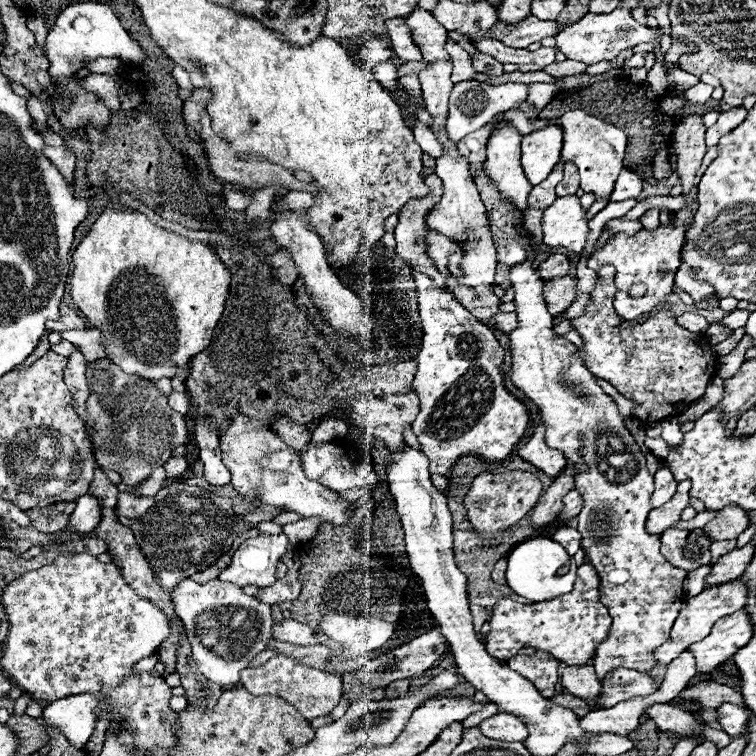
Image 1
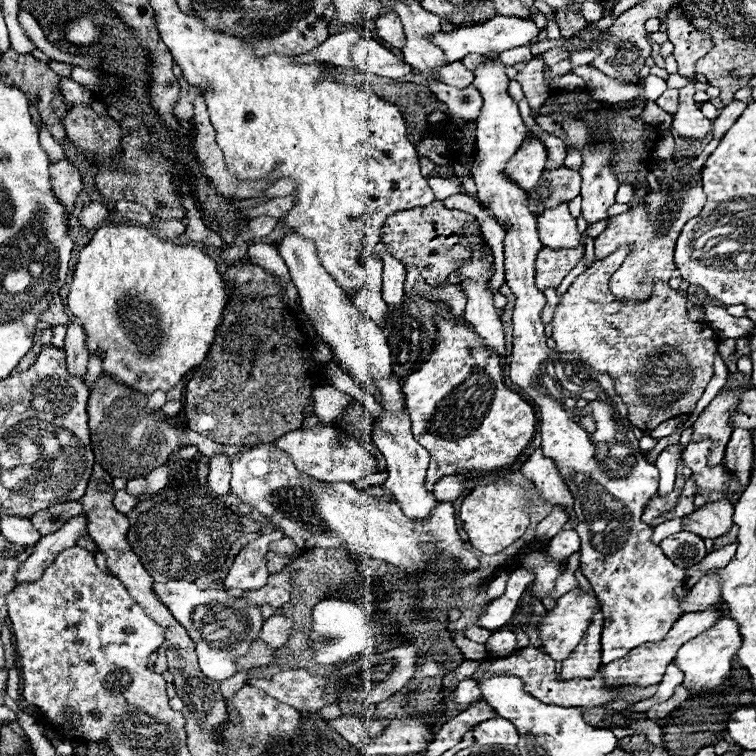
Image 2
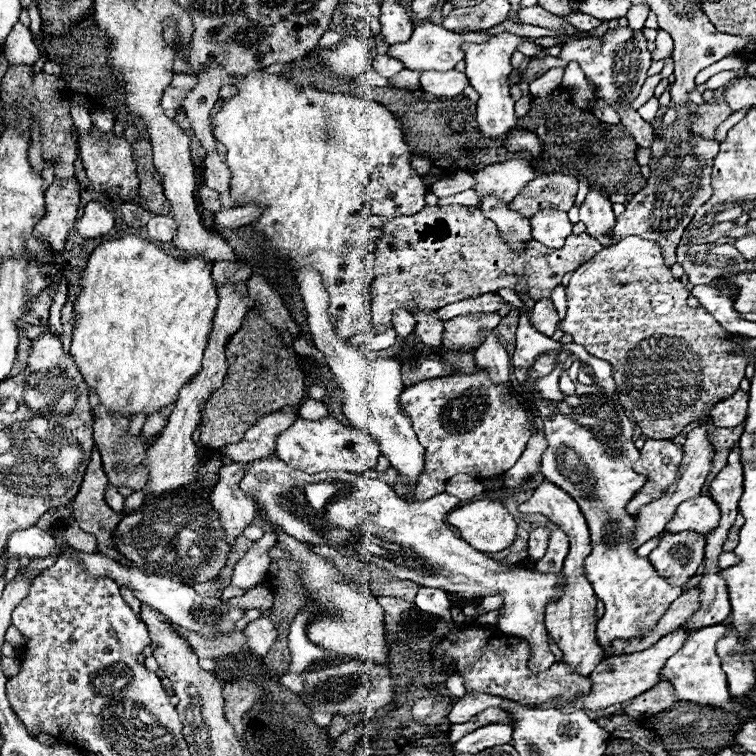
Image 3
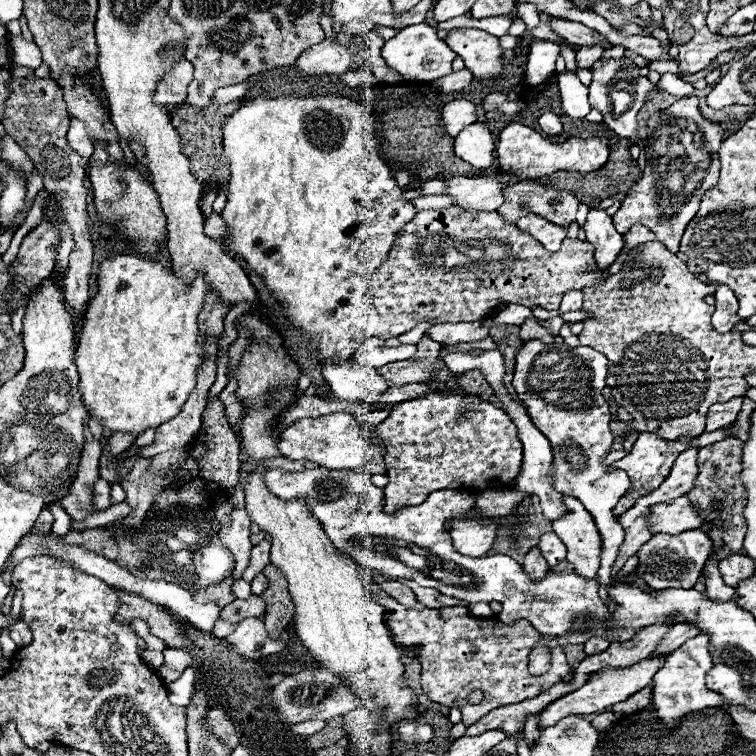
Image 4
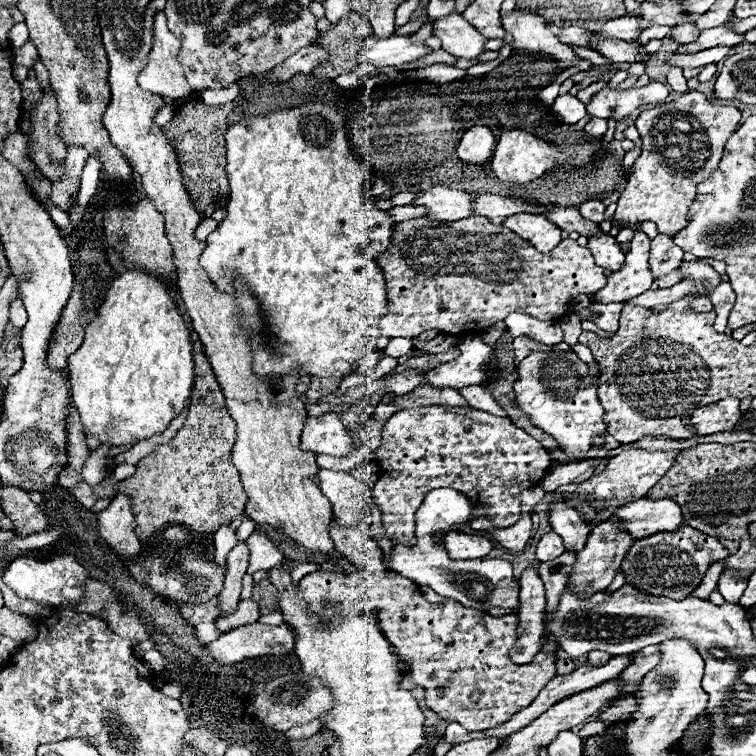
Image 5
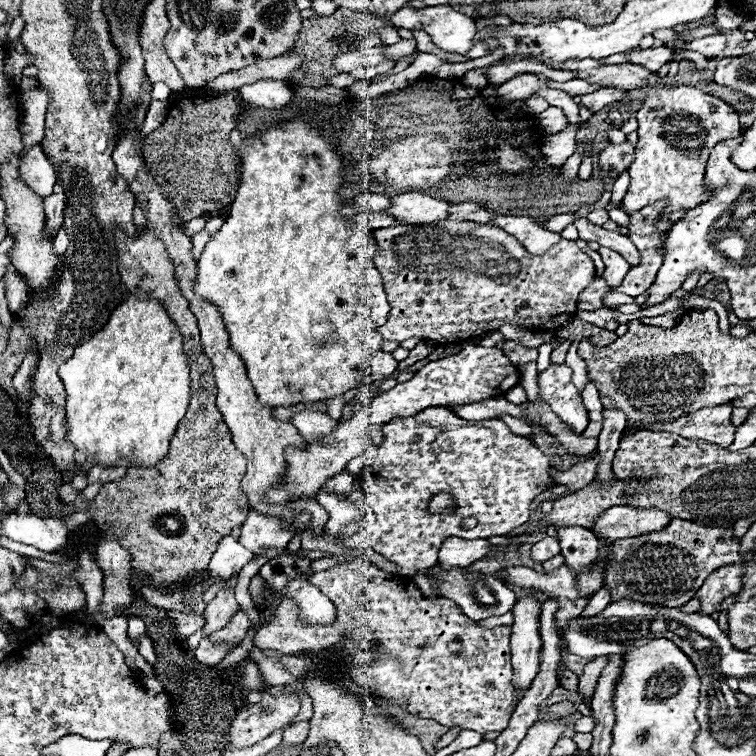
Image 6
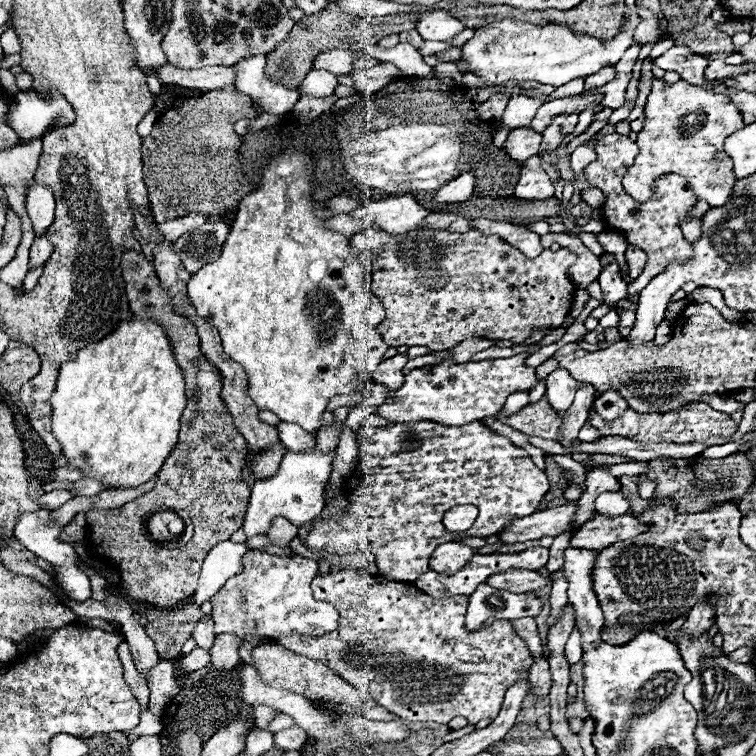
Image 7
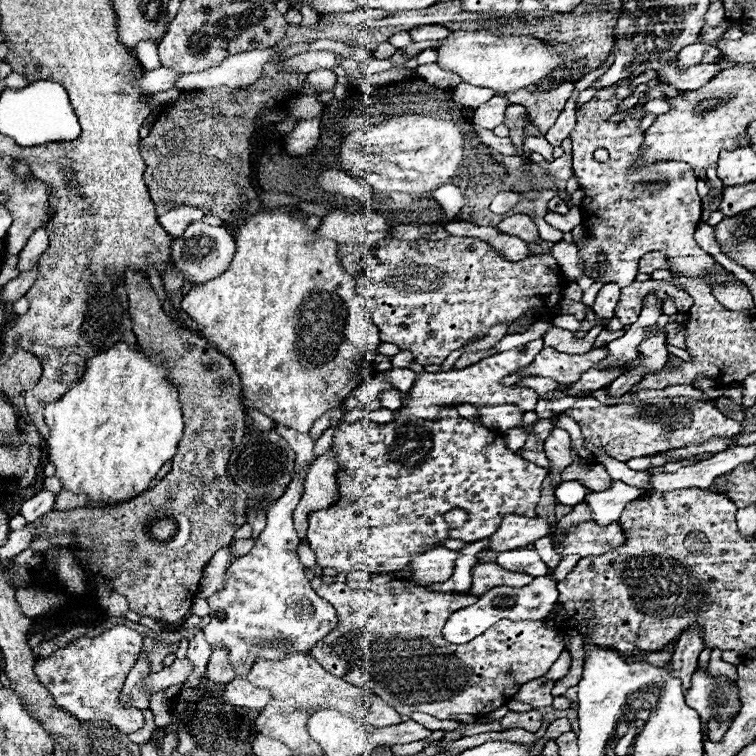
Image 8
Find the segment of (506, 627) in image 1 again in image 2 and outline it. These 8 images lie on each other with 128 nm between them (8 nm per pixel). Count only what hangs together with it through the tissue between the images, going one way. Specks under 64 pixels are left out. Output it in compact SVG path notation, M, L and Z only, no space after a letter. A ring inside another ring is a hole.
M574 590L560 598L556 608L546 612L538 624L538 634L546 654L556 662L568 658L568 654L578 646L584 628L588 628L592 614L598 610L600 604L592 592ZM496 630L486 642L486 650L496 656L512 654L516 650L516 634L512 630Z

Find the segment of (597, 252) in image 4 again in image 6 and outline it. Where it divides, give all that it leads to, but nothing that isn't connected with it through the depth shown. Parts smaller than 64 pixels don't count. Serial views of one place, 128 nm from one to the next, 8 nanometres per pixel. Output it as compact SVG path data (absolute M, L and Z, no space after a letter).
M600 248L598 252L600 252L602 262L604 262L604 274L602 274L602 278L606 280L606 284L610 288L620 286L620 282L626 276L626 272L630 270L630 264L618 252L614 252L610 248Z

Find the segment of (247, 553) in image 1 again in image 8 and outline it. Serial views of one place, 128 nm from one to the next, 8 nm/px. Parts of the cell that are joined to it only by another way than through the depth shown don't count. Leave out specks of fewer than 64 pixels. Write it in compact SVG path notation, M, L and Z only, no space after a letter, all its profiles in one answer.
M542 338L526 342L514 350L498 352L488 358L482 358L476 364L470 364L462 370L450 370L450 372L420 372L412 390L410 390L410 402L406 408L400 410L400 414L412 414L418 418L436 418L444 406L456 406L458 402L466 402L472 406L500 406L500 404L514 404L522 414L534 412L538 394L530 388L512 388L502 386L500 380L514 372L520 366L528 366L528 362L534 360L534 356L544 348Z

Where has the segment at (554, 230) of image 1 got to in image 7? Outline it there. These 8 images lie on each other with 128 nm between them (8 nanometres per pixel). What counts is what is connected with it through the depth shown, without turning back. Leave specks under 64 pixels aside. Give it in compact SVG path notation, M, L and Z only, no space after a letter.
M476 218L470 222L472 230L480 230L482 234L500 236L504 242L520 250L526 258L536 258L544 248L540 246L540 236L534 232L528 232L524 226L510 224L510 222L496 222L488 218Z

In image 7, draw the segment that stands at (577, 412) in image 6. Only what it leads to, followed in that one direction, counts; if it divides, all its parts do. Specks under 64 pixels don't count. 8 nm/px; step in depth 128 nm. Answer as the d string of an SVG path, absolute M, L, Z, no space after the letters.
M554 370L548 374L546 384L546 398L560 412L566 412L570 408L574 394L582 388L582 382L572 380L566 370Z

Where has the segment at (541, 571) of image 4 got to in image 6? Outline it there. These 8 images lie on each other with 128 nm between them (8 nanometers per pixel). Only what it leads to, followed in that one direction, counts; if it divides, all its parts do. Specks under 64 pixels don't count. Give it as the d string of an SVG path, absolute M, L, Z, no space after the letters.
M532 596L520 598L514 606L514 624L512 624L512 686L522 698L530 688L532 680L540 670L540 632L538 632L538 600Z

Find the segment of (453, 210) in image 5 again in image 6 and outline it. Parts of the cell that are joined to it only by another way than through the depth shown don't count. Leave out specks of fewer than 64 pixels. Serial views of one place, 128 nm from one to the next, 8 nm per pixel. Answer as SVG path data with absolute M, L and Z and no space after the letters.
M404 192L400 196L394 196L390 200L390 206L380 210L382 214L394 216L398 224L408 224L408 226L416 226L416 224L430 224L430 222L438 222L446 218L446 210L448 210L448 202L444 200L436 200L428 194L420 194L420 192Z

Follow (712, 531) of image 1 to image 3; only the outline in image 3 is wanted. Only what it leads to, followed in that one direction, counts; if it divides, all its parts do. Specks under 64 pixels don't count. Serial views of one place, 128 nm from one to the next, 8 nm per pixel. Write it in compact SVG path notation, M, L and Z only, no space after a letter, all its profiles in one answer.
M698 496L692 500L684 500L676 508L674 516L666 524L666 532L678 534L692 530L692 532L708 534L718 526L718 522L720 522L720 510L716 502L710 496Z

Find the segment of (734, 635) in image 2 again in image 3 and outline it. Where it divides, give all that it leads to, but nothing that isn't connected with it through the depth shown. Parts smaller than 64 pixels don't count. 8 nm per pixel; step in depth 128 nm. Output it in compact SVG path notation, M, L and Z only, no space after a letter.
M708 626L704 630L692 632L690 638L684 642L684 646L668 658L664 664L664 670L660 670L660 676L674 686L674 696L678 702L696 702L700 706L720 706L728 712L740 712L742 704L732 700L726 684L726 674L720 668L720 658L716 656L716 642L726 634L726 628L720 626Z

